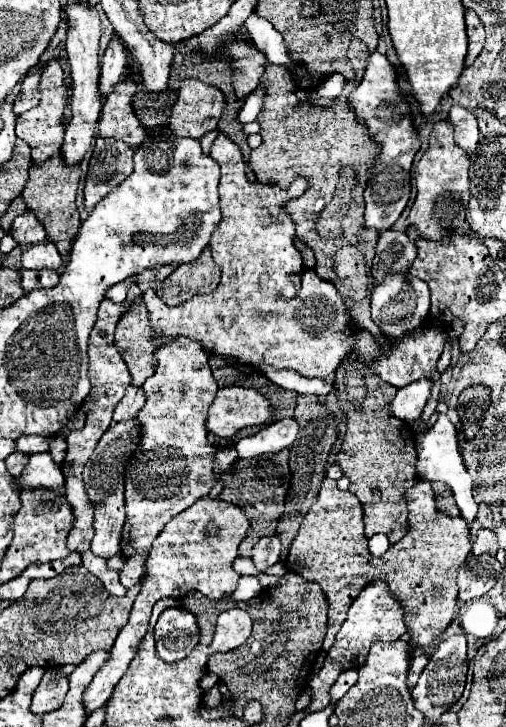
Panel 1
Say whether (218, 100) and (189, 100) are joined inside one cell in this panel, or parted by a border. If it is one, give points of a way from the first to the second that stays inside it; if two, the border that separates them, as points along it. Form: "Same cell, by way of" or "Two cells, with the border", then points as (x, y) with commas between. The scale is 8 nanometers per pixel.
Same cell, by way of (206, 93)

